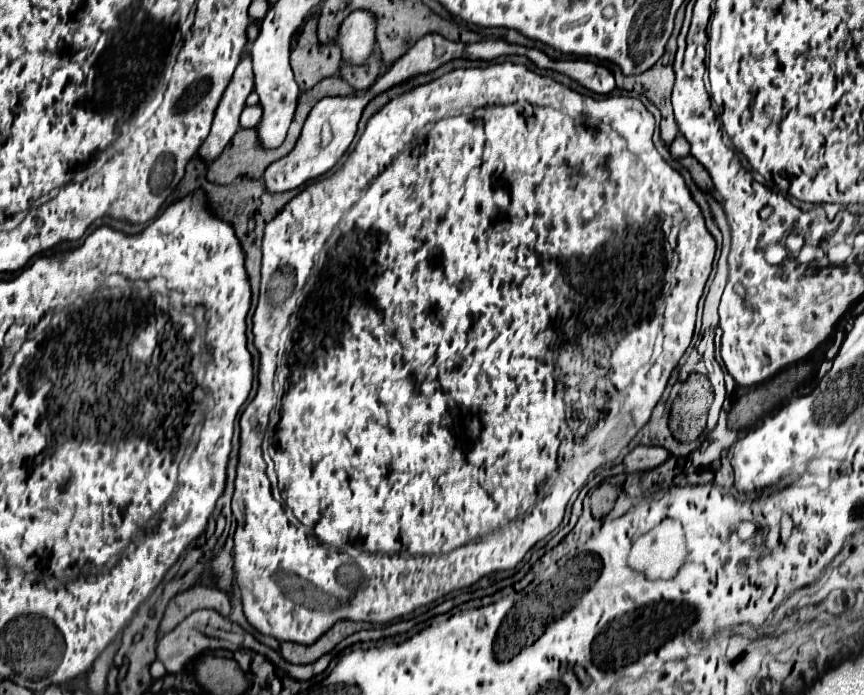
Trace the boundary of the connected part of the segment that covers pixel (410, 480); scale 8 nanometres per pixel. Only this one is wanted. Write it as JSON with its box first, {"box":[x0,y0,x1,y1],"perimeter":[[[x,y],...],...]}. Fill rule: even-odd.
{"box":[233,64,715,644],"perimeter":[[[493,64],[487,68],[469,68],[469,70],[453,70],[425,86],[417,86],[415,90],[393,98],[387,106],[381,108],[381,112],[377,112],[369,122],[367,128],[359,140],[359,144],[355,146],[355,150],[349,154],[349,158],[343,164],[343,170],[337,170],[333,176],[315,182],[313,186],[305,188],[305,192],[301,192],[299,196],[293,198],[293,202],[289,202],[283,212],[271,220],[265,228],[265,236],[263,236],[263,266],[261,266],[261,296],[259,296],[259,304],[253,316],[253,344],[261,354],[261,366],[259,366],[259,390],[257,396],[249,402],[249,406],[245,408],[245,412],[241,414],[241,448],[239,448],[239,462],[237,462],[237,478],[235,478],[235,494],[233,494],[233,516],[237,518],[237,530],[235,530],[234,548],[233,548],[233,569],[235,577],[235,585],[238,590],[241,590],[241,598],[243,598],[243,608],[245,608],[245,616],[249,620],[249,624],[253,624],[261,634],[265,636],[273,636],[277,640],[283,642],[297,642],[297,644],[313,644],[317,642],[317,638],[321,638],[329,628],[335,626],[335,622],[339,620],[357,620],[357,622],[371,622],[371,624],[385,624],[398,620],[406,615],[413,613],[417,608],[431,604],[433,600],[447,596],[453,590],[461,590],[461,588],[469,588],[473,586],[479,578],[491,574],[491,572],[499,572],[499,570],[511,570],[515,568],[525,554],[539,542],[543,540],[547,534],[551,534],[561,522],[563,522],[563,514],[565,514],[565,506],[569,502],[569,498],[573,496],[573,492],[577,492],[589,478],[589,474],[593,470],[597,470],[599,466],[613,462],[619,452],[631,442],[631,438],[641,430],[643,424],[647,424],[655,404],[659,402],[667,380],[671,376],[671,370],[677,366],[677,362],[681,360],[683,352],[687,350],[687,346],[691,344],[693,338],[693,330],[695,330],[695,314],[697,314],[697,302],[703,294],[705,282],[711,274],[711,266],[713,266],[713,258],[715,258],[715,240],[709,232],[705,232],[705,222],[701,216],[699,206],[693,202],[689,190],[685,184],[684,178],[679,172],[675,172],[663,157],[655,150],[653,146],[653,126],[655,120],[653,116],[647,112],[647,108],[637,100],[637,98],[623,98],[623,96],[613,96],[611,100],[593,100],[589,96],[583,96],[567,86],[561,86],[559,82],[555,82],[549,76],[541,76],[535,74],[531,70],[527,70],[521,64]],[[671,236],[675,238],[676,246],[673,248],[679,264],[673,272],[675,280],[679,280],[679,284],[675,282],[673,290],[669,292],[667,300],[665,300],[665,312],[663,312],[663,324],[651,324],[655,322],[655,296],[659,292],[659,296],[663,296],[663,276],[665,270],[669,266],[669,258],[665,258],[665,246],[669,242]],[[307,268],[311,268],[309,280],[307,284],[301,288],[299,292],[299,306],[295,310],[295,320],[297,322],[289,322],[279,346],[279,352],[275,348],[275,336],[279,336],[279,312],[275,312],[275,308],[287,308],[287,298],[291,298],[291,292],[295,290],[295,272],[303,274],[307,272]],[[683,292],[689,292],[693,296],[687,296]],[[657,332],[663,332],[663,344],[661,344],[661,352],[659,356],[653,356],[653,346],[655,346],[655,338]],[[277,376],[277,394],[279,394],[279,408],[275,410],[271,422],[275,424],[275,454],[271,456],[271,460],[275,462],[275,472],[277,472],[277,480],[279,480],[279,492],[285,500],[285,504],[291,508],[295,520],[299,522],[297,528],[291,520],[291,514],[285,510],[285,506],[281,506],[277,500],[273,500],[271,494],[271,484],[269,478],[265,474],[265,460],[263,460],[263,452],[261,452],[261,440],[263,440],[263,432],[267,428],[269,422],[269,412],[273,408],[273,382]]]}

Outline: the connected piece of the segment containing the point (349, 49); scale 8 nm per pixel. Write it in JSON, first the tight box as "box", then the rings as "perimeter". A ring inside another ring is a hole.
{"box":[337,10,375,64],"perimeter":[[[365,10],[353,12],[339,28],[337,44],[341,46],[343,60],[353,64],[365,62],[375,50],[375,18]]]}

